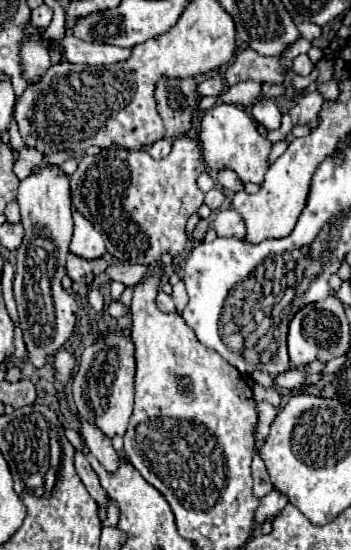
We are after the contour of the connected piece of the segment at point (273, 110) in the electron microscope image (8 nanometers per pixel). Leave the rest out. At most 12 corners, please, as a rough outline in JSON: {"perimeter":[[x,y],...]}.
{"perimeter":[[270,98],[254,104],[252,116],[266,130],[280,128],[280,110]]}

